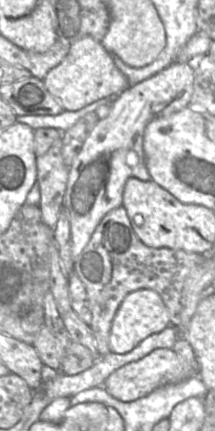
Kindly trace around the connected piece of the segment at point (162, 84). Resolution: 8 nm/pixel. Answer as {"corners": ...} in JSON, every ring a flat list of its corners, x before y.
{"corners":[[173,62,152,77,123,90,111,103,108,116,101,119,90,132,70,166,63,200,70,224,74,259,85,248,102,218,122,206,126,181,131,177,151,180,143,150,145,127,155,119,189,106,193,89,192,66]]}

